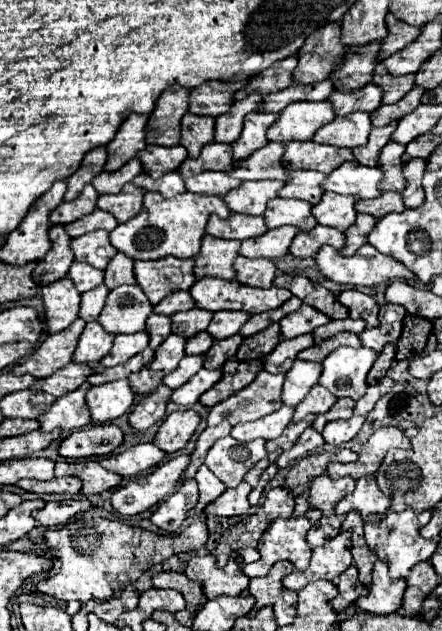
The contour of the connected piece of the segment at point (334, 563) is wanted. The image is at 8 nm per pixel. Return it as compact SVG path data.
M340 532L336 538L328 540L324 546L318 546L312 550L312 560L306 570L294 570L288 574L282 582L288 590L298 592L302 586L314 580L334 580L338 578L350 564L352 564L352 554L350 554L350 532Z

